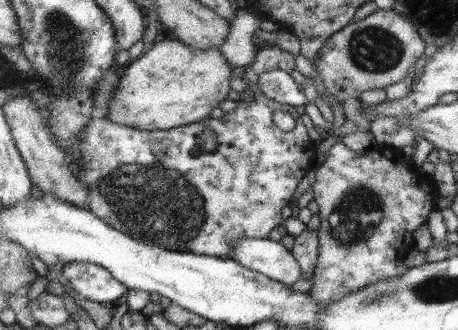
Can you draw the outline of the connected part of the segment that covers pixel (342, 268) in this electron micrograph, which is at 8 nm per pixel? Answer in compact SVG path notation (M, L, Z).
M341 142L334 143L327 152L325 161L316 168L313 201L318 205L316 215L321 222L316 230L318 239L317 262L311 275L309 298L315 305L327 305L341 297L359 291L378 280L389 280L406 274L403 258L413 246L414 233L418 231L433 210L435 186L431 176L411 174L407 162L397 150L386 145L377 145L365 154L356 154Z

